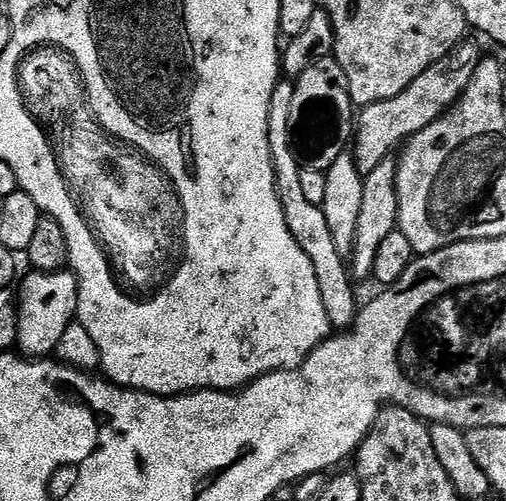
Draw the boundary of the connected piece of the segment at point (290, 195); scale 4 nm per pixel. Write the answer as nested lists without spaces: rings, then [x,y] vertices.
[[[282,80],[274,88],[274,96],[270,96],[270,156],[274,164],[274,176],[276,177],[276,191],[282,200],[282,208],[286,216],[286,224],[298,240],[302,252],[310,256],[310,264],[314,264],[314,276],[318,276],[318,292],[322,292],[322,308],[326,308],[328,325],[333,331],[343,332],[352,329],[356,323],[358,313],[358,301],[356,302],[356,290],[352,287],[353,277],[350,275],[350,266],[340,255],[338,236],[326,224],[326,216],[323,209],[314,204],[305,196],[302,189],[301,159],[292,140],[290,132],[290,112],[294,105],[295,81]]]

